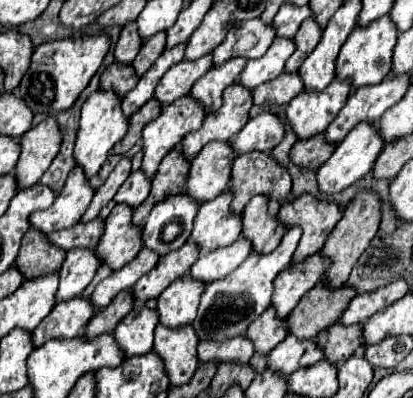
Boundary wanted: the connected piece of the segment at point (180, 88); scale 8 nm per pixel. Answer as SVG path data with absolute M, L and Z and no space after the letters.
M210 54L202 56L200 60L182 60L180 64L174 64L158 82L154 98L166 106L174 100L180 100L182 96L188 96L192 84L204 76L204 72L208 72L212 68L212 60Z

